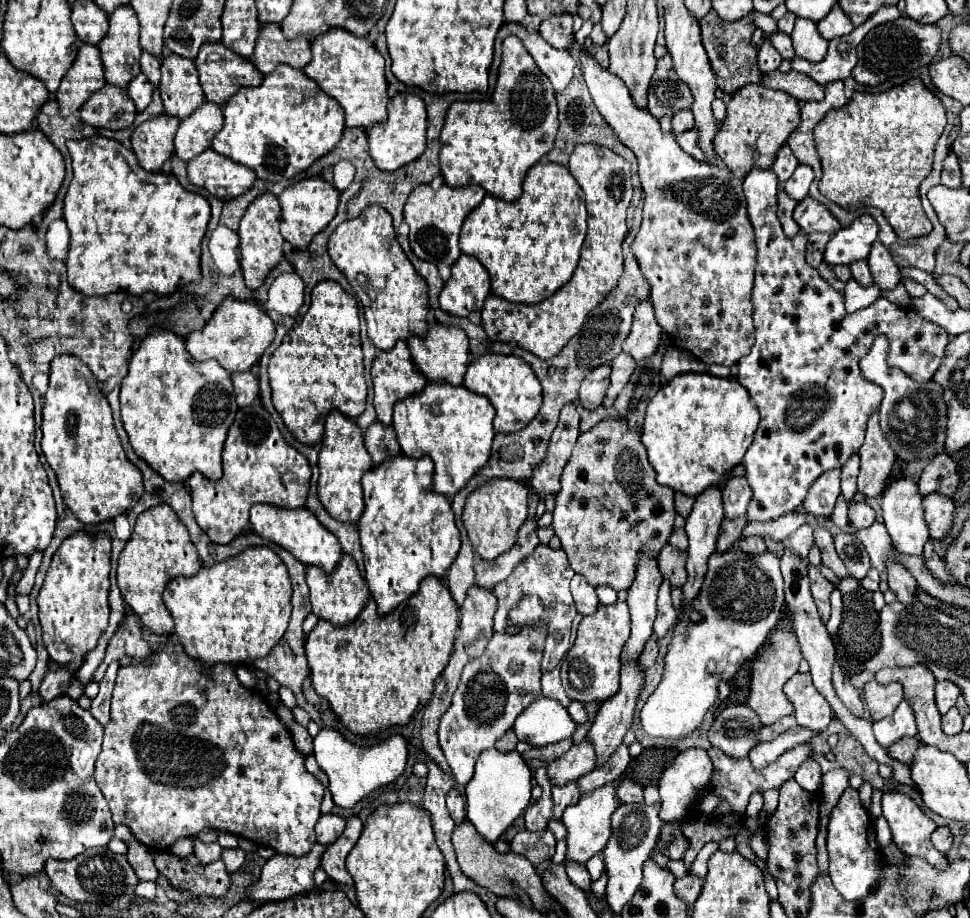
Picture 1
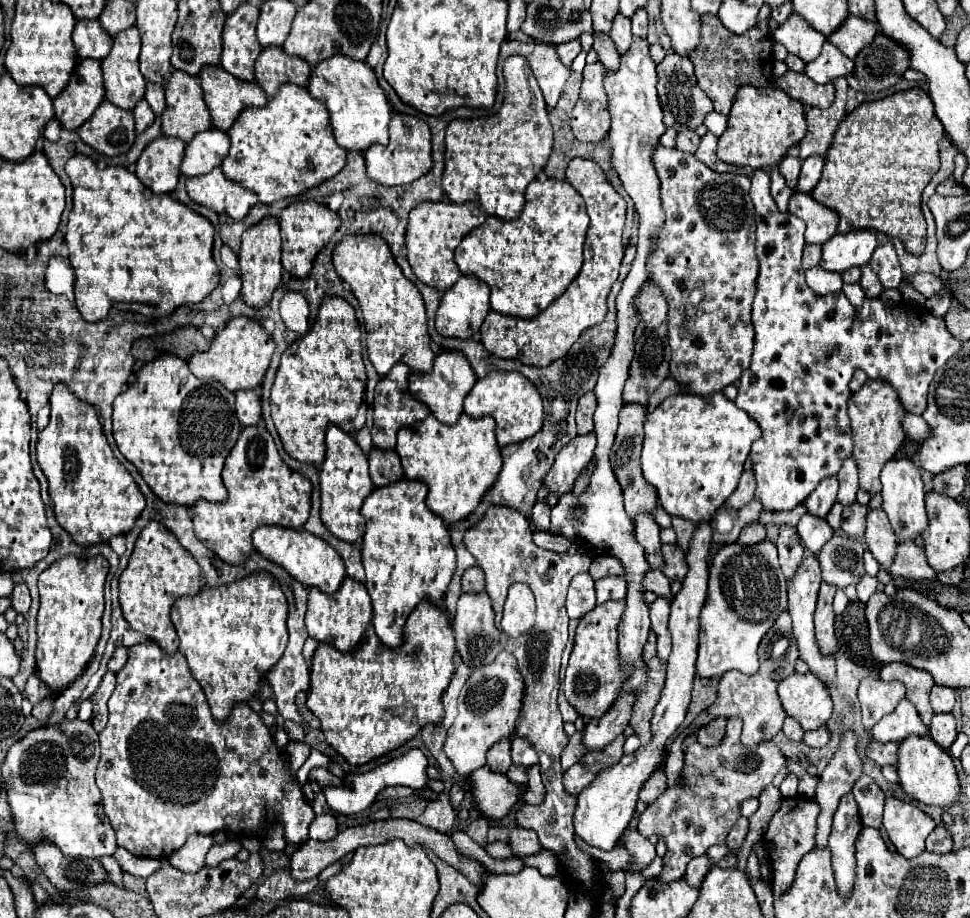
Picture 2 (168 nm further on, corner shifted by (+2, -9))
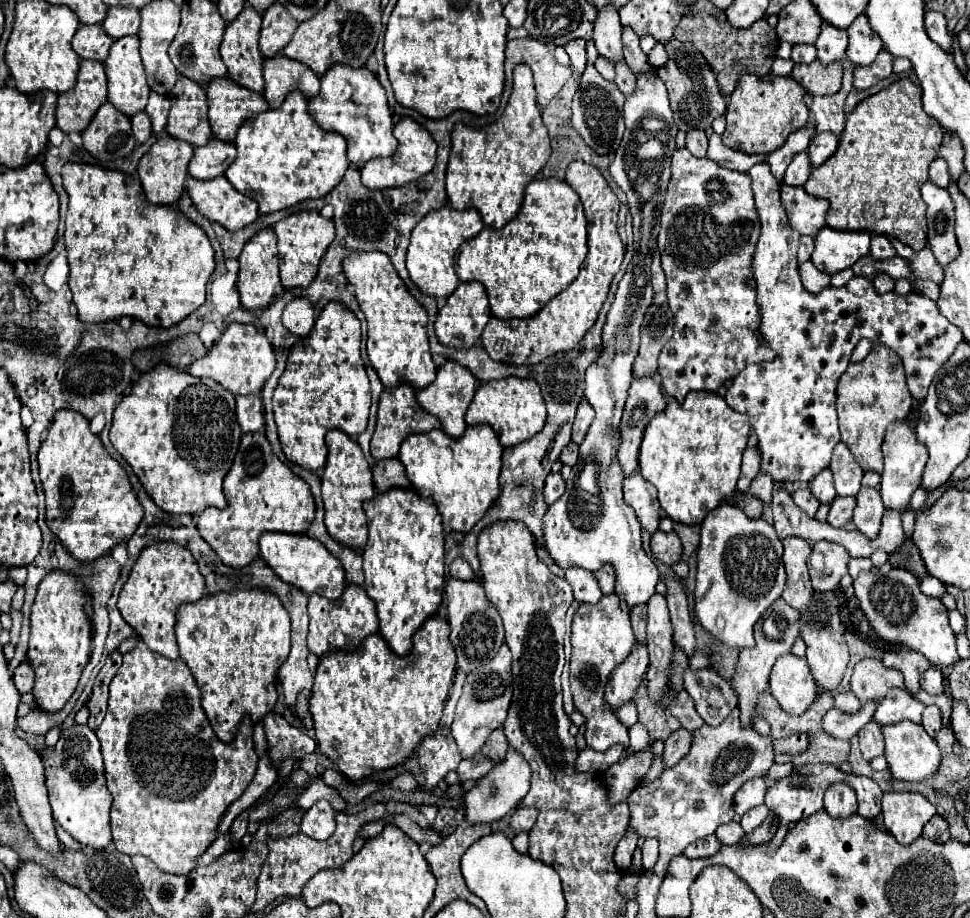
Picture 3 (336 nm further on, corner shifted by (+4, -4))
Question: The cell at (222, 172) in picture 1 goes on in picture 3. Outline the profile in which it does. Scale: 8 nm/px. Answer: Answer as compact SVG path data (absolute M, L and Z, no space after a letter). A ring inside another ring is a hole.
M190 177L186 191L204 217L220 223L228 231L248 227L258 217L256 201L238 193L226 177L216 177L212 181L196 181Z

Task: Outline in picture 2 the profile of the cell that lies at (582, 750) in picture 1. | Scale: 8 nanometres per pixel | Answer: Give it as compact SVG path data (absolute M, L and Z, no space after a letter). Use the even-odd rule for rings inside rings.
M630 696L618 698L616 704L612 704L602 718L590 720L590 724L582 734L582 744L586 748L586 754L604 750L610 742L614 742L624 732L624 728L630 722L634 702L636 698L630 698Z

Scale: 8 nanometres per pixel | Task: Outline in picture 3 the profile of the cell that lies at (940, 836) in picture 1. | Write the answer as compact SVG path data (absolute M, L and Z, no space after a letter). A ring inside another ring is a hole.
M934 815L926 825L924 825L924 837L930 837L932 841L936 843L946 843L950 839L950 833L948 833L948 823L944 817L940 815Z

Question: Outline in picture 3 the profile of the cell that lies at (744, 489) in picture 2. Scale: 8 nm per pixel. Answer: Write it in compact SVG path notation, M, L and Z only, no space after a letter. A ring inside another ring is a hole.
M746 447L744 451L744 459L742 459L742 471L740 471L740 479L738 479L738 491L744 493L750 487L750 481L760 473L760 451L758 447Z

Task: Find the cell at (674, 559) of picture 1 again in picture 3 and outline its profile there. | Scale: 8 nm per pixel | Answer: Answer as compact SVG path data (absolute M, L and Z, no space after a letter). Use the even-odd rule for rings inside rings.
M660 529L654 531L650 539L650 549L652 549L652 557L666 565L674 565L682 559L682 543L674 531L670 533L664 533Z

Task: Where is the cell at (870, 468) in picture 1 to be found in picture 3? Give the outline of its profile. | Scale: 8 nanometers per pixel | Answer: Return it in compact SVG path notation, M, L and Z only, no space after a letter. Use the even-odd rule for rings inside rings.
M874 343L866 359L850 363L836 389L836 409L840 423L840 441L848 445L864 471L882 469L882 439L892 421L904 421L910 413L912 395L906 385L900 357L886 345Z

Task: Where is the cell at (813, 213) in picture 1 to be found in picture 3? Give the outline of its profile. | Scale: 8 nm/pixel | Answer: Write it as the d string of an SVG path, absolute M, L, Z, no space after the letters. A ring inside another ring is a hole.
M782 185L780 199L792 229L796 229L800 235L814 237L826 225L824 217L828 211L828 201L808 195L802 187L788 185Z

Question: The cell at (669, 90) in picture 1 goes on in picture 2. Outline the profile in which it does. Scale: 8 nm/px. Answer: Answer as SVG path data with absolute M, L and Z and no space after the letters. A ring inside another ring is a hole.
M672 52L656 66L656 72L658 72L656 88L658 88L660 106L662 106L662 112L664 112L664 124L672 126L676 130L684 130L684 128L694 130L696 126L700 126L704 116L708 112L712 112L714 108L712 108L710 98L696 84L692 62L688 58L682 58L682 56Z

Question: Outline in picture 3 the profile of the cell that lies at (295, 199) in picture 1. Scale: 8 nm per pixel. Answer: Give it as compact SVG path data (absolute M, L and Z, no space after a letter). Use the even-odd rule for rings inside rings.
M312 211L294 213L274 225L274 233L278 237L280 251L280 281L286 289L308 287L318 273L318 265L326 255L330 243L334 241L334 225L330 219L320 217Z

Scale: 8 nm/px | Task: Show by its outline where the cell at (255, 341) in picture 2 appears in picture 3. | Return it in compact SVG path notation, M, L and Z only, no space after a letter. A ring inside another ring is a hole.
M232 323L220 337L220 341L208 351L206 357L194 361L188 369L194 377L210 377L220 383L232 395L260 395L266 379L276 367L274 349L268 343L266 335L256 331L254 325Z

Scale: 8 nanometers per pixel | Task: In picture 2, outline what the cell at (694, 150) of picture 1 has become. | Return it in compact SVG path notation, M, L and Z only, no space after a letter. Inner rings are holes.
M710 132L704 134L704 136L700 138L700 144L698 144L694 156L696 156L700 162L704 162L708 168L712 168L714 172L740 172L740 168L730 166L730 164L718 160L718 156L716 156L716 142L718 142L718 138L716 138L714 134L710 134Z

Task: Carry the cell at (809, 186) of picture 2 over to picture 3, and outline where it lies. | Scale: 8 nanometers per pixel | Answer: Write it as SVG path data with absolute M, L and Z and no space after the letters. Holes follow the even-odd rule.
M818 133L812 139L812 145L808 149L808 153L812 157L812 165L818 167L828 157L832 157L836 153L836 149L838 149L838 143L840 143L840 137L836 133Z

